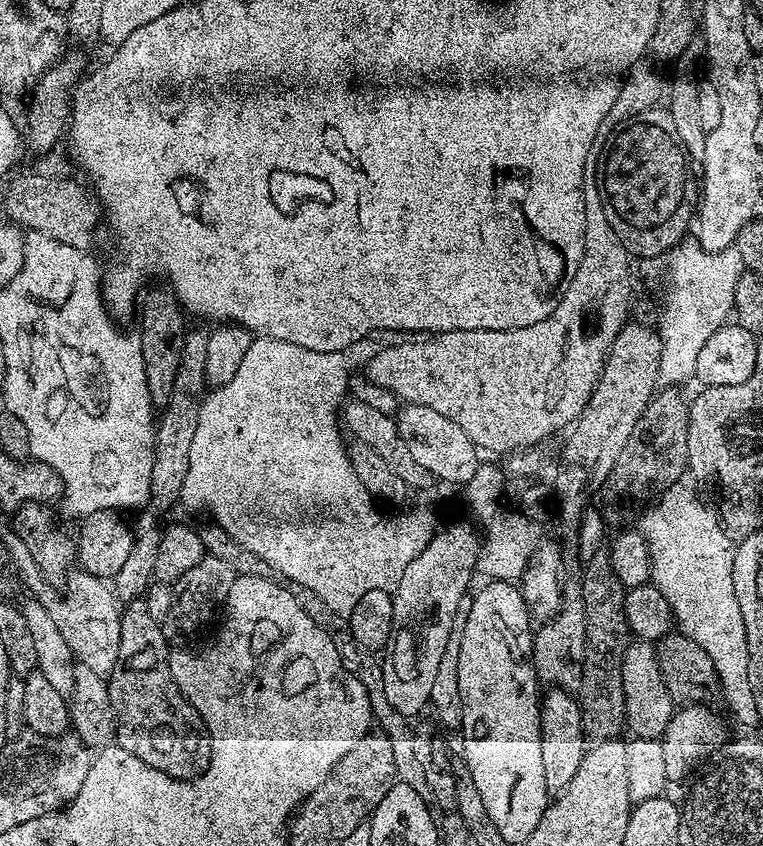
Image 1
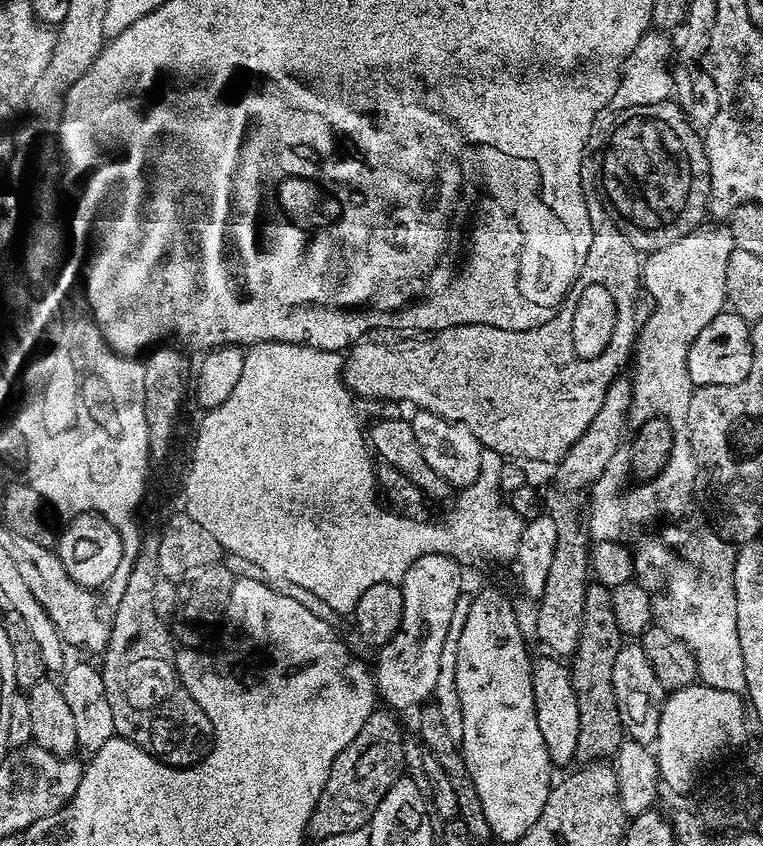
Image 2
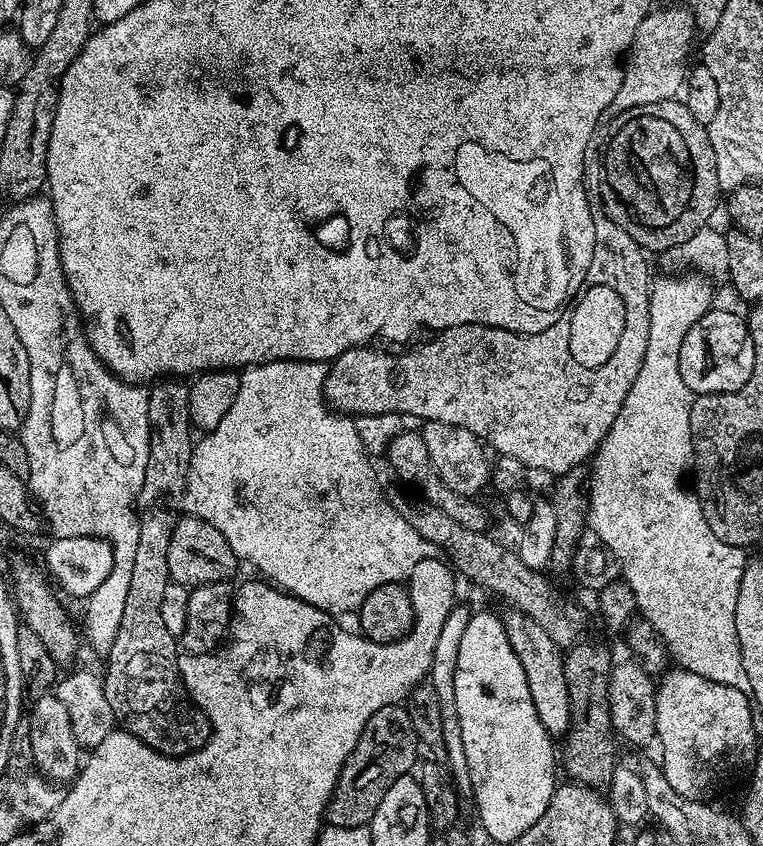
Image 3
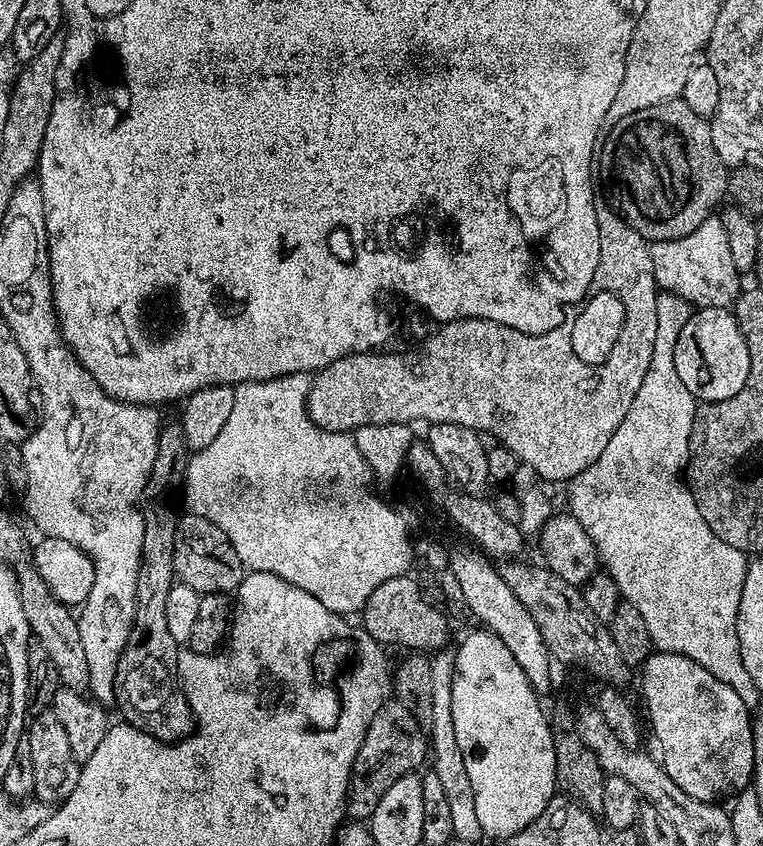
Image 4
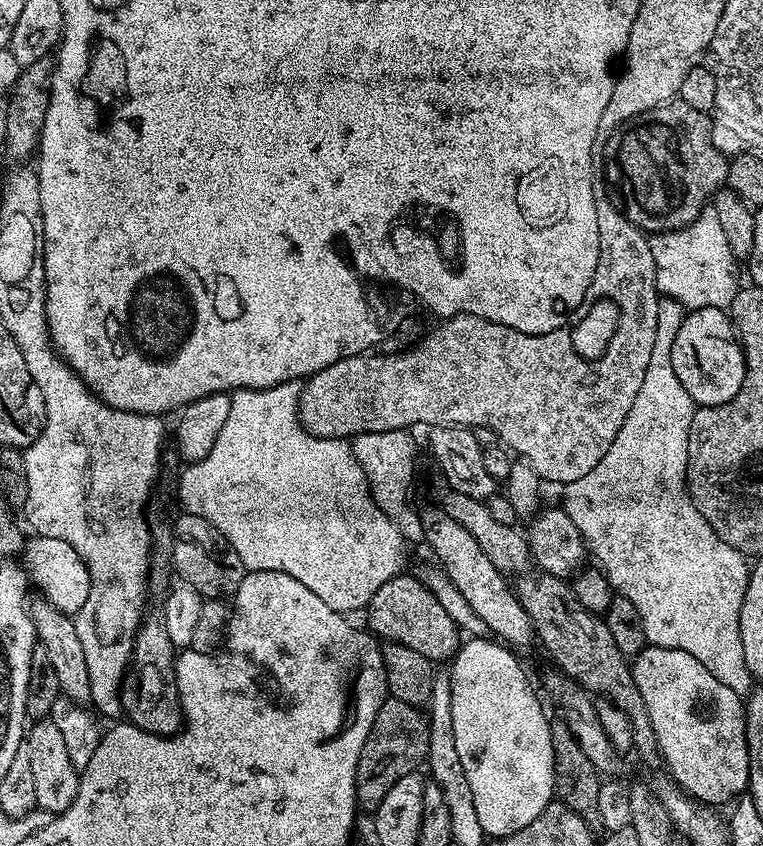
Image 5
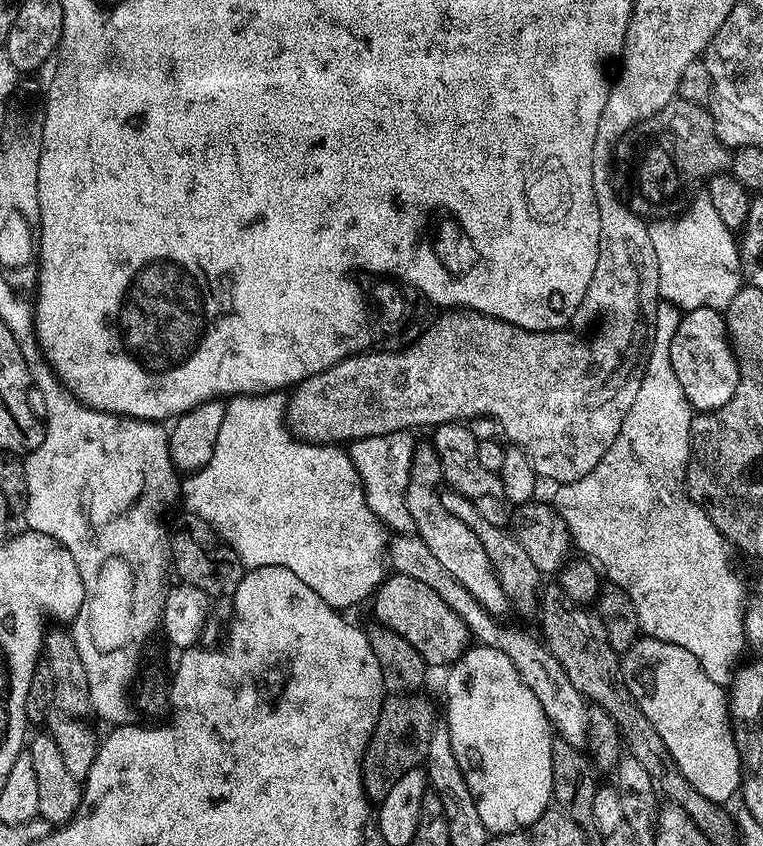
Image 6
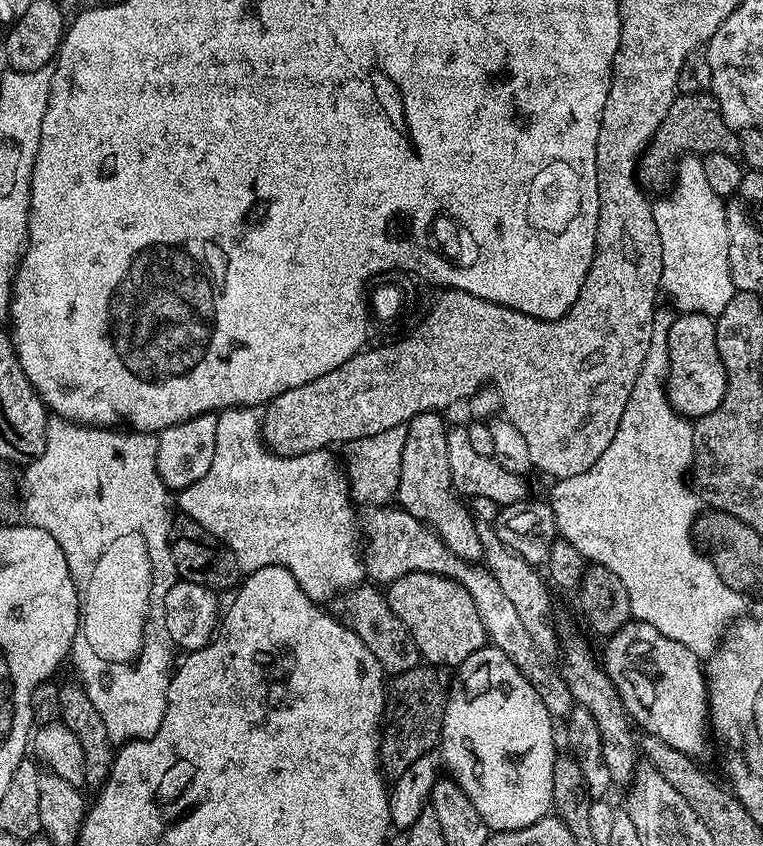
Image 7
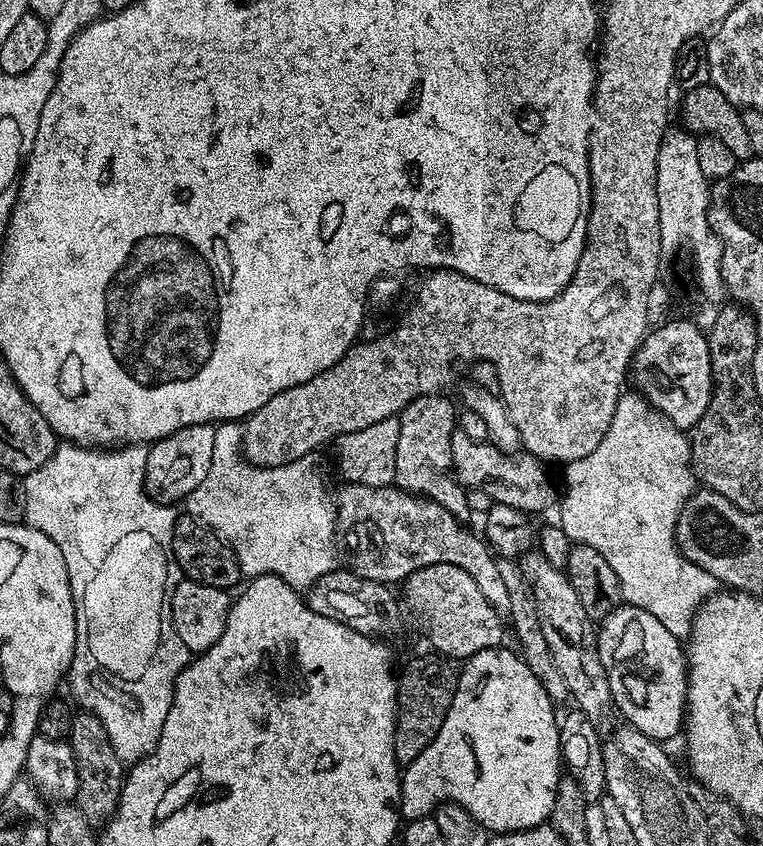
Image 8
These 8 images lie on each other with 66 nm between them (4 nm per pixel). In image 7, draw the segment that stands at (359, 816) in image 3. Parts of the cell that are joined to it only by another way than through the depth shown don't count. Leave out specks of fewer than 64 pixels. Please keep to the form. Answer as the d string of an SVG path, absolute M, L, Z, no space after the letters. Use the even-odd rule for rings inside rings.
M419 666L393 675L386 688L384 723L380 734L380 758L385 777L398 778L403 772L415 769L415 764L435 749L440 743L440 731L444 725L444 707L448 705L446 684L436 677L437 669L432 666Z

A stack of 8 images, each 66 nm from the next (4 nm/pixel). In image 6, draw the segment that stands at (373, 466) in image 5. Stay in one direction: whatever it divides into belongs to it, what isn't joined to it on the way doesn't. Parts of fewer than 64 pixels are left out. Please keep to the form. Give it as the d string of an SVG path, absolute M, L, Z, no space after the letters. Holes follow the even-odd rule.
M404 429L370 439L353 441L348 448L355 469L362 480L364 497L371 512L382 524L397 535L415 535L416 527L406 507L405 492L409 486L409 470L416 449L413 433Z

